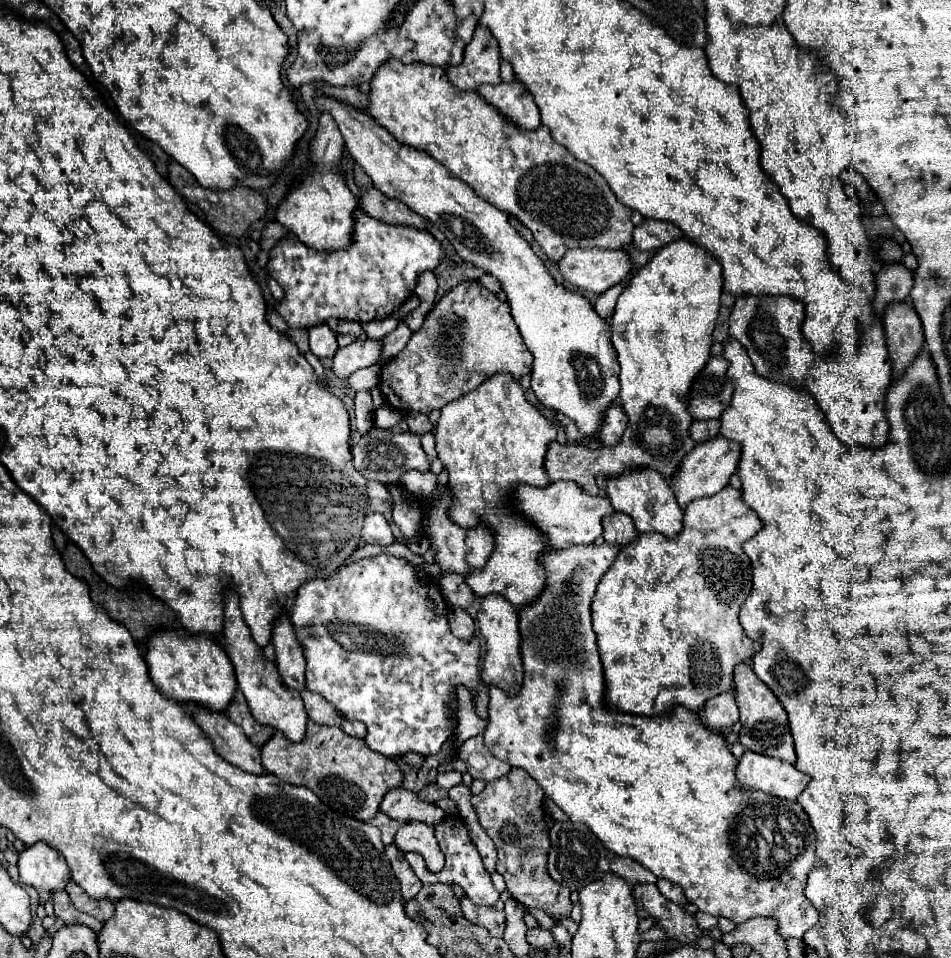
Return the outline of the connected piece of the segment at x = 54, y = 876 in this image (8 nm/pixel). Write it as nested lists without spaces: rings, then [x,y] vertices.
[[[38,842],[36,846],[28,846],[20,852],[18,872],[20,882],[34,886],[40,894],[62,890],[70,880],[70,870],[64,856],[46,842]]]

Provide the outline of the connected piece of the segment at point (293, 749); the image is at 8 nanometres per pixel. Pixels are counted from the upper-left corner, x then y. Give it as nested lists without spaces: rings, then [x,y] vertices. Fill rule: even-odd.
[[[312,720],[306,724],[302,742],[292,742],[284,738],[282,732],[276,732],[268,744],[260,748],[260,754],[266,772],[288,784],[310,788],[330,808],[364,822],[376,816],[384,794],[402,782],[400,768],[392,758],[372,752],[362,738],[348,736],[342,728],[318,726],[312,724]]]

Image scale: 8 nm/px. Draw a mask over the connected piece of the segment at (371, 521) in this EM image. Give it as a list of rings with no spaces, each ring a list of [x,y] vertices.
[[[368,514],[362,524],[362,534],[360,534],[364,544],[392,544],[394,536],[390,532],[390,526],[382,514]]]

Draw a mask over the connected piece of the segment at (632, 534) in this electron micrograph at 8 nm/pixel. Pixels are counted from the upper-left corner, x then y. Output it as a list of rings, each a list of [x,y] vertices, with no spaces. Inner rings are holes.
[[[612,512],[608,516],[604,516],[602,520],[604,526],[604,540],[610,544],[628,544],[636,538],[636,528],[632,524],[632,520],[628,520],[628,516],[624,516],[622,512]]]

